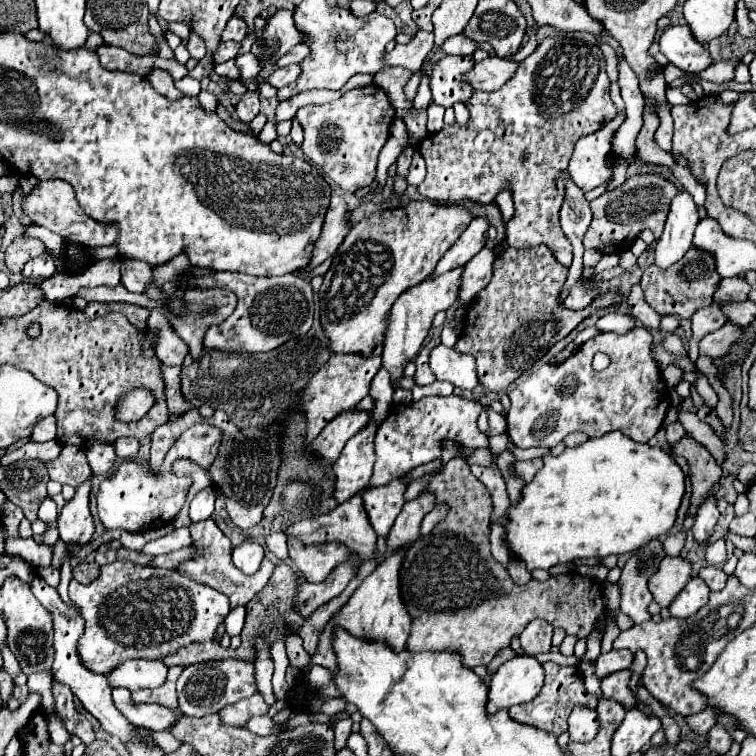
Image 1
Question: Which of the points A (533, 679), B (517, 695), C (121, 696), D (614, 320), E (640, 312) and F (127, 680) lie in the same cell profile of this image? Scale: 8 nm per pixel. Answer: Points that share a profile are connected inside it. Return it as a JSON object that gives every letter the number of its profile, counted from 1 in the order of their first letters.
{"A":1,"B":1,"C":2,"D":3,"E":4,"F":5}

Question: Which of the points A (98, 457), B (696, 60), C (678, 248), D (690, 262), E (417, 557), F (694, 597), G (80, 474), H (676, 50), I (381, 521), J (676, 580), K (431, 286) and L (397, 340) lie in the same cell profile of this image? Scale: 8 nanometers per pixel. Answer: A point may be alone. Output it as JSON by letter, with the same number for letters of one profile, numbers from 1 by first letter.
{"A":1,"B":2,"C":3,"D":4,"E":5,"F":6,"G":7,"H":2,"I":8,"J":9,"K":10,"L":10}

